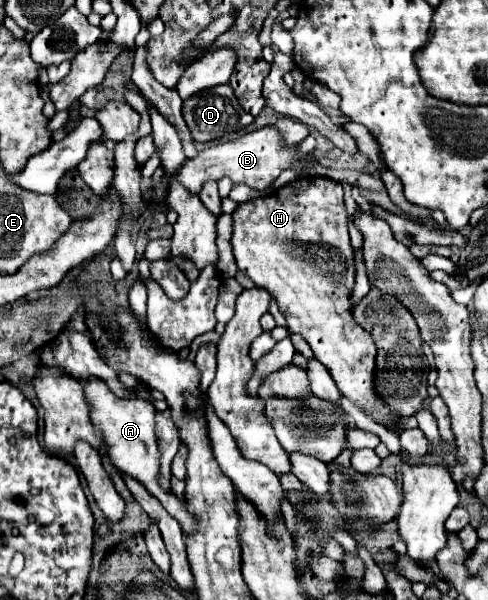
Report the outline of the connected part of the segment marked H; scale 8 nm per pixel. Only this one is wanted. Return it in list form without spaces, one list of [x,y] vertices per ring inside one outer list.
[[[300,177],[284,187],[274,189],[268,197],[258,197],[240,203],[234,213],[234,235],[232,247],[238,269],[248,273],[258,287],[264,287],[280,305],[286,317],[288,329],[300,333],[312,347],[314,357],[324,363],[336,381],[344,397],[348,397],[362,413],[372,417],[376,423],[400,423],[392,409],[382,401],[374,389],[374,361],[376,345],[368,331],[364,331],[352,315],[352,291],[354,291],[354,249],[350,247],[348,221],[344,211],[344,189],[340,183],[326,177]]]

